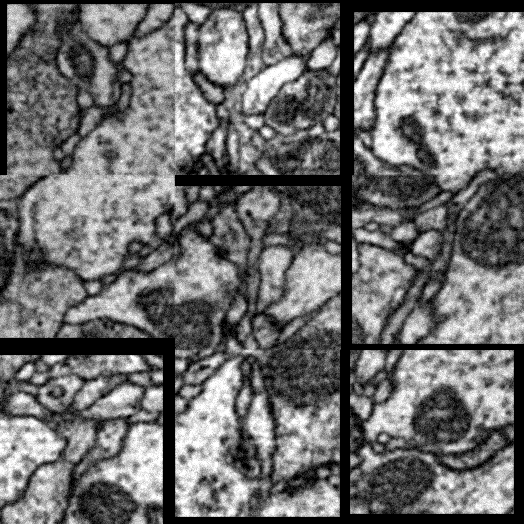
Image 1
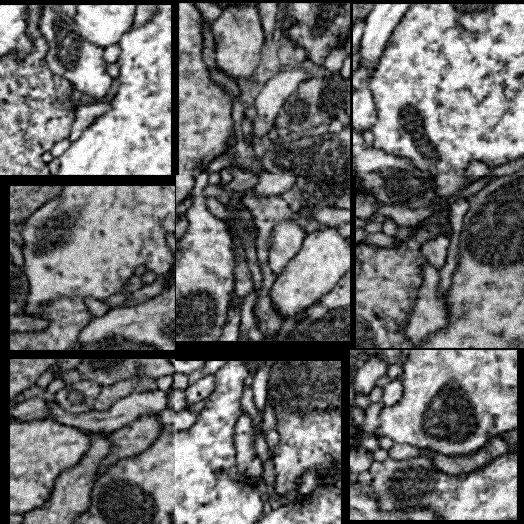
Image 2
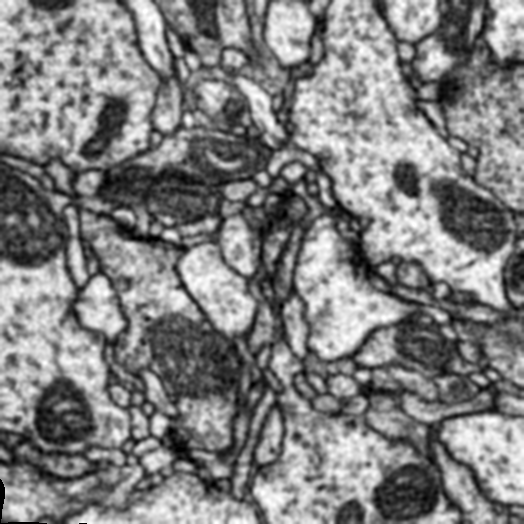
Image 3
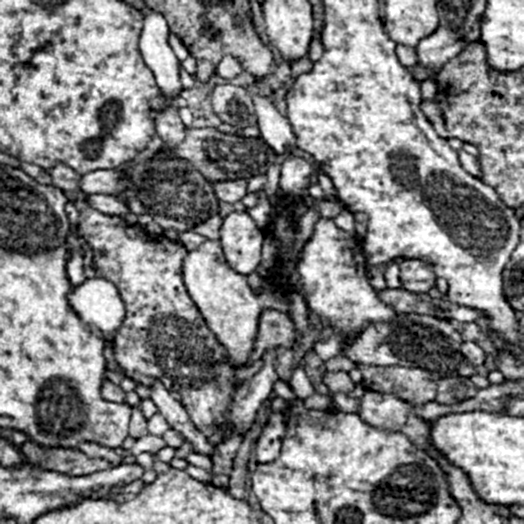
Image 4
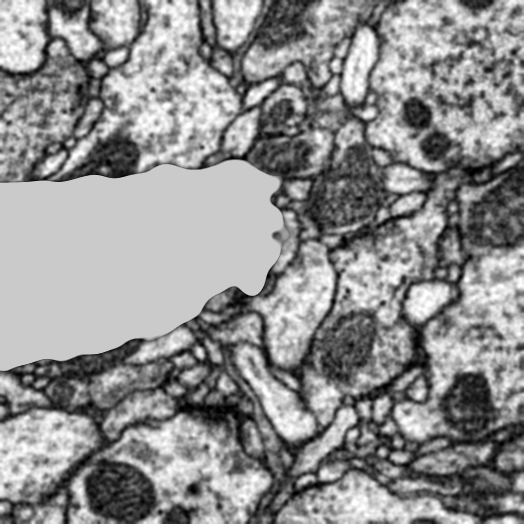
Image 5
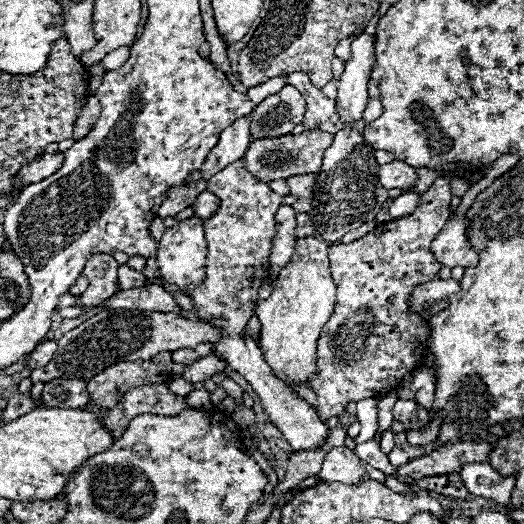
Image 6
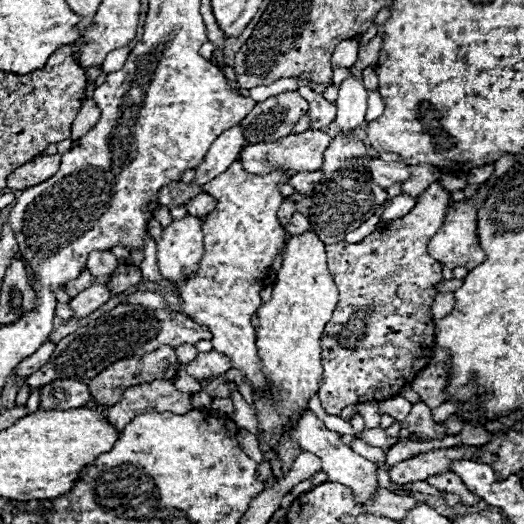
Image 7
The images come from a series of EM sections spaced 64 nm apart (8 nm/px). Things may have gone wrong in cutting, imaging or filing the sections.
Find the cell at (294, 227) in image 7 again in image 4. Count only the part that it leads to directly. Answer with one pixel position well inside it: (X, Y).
(210, 228)

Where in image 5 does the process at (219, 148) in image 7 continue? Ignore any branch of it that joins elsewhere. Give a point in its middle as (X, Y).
(239, 139)

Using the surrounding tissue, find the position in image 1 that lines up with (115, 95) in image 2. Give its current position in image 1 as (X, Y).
(125, 95)

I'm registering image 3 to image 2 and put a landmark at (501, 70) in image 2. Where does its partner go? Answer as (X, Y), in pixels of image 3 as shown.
(25, 66)

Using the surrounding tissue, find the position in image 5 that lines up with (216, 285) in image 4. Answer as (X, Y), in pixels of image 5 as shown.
(307, 285)

